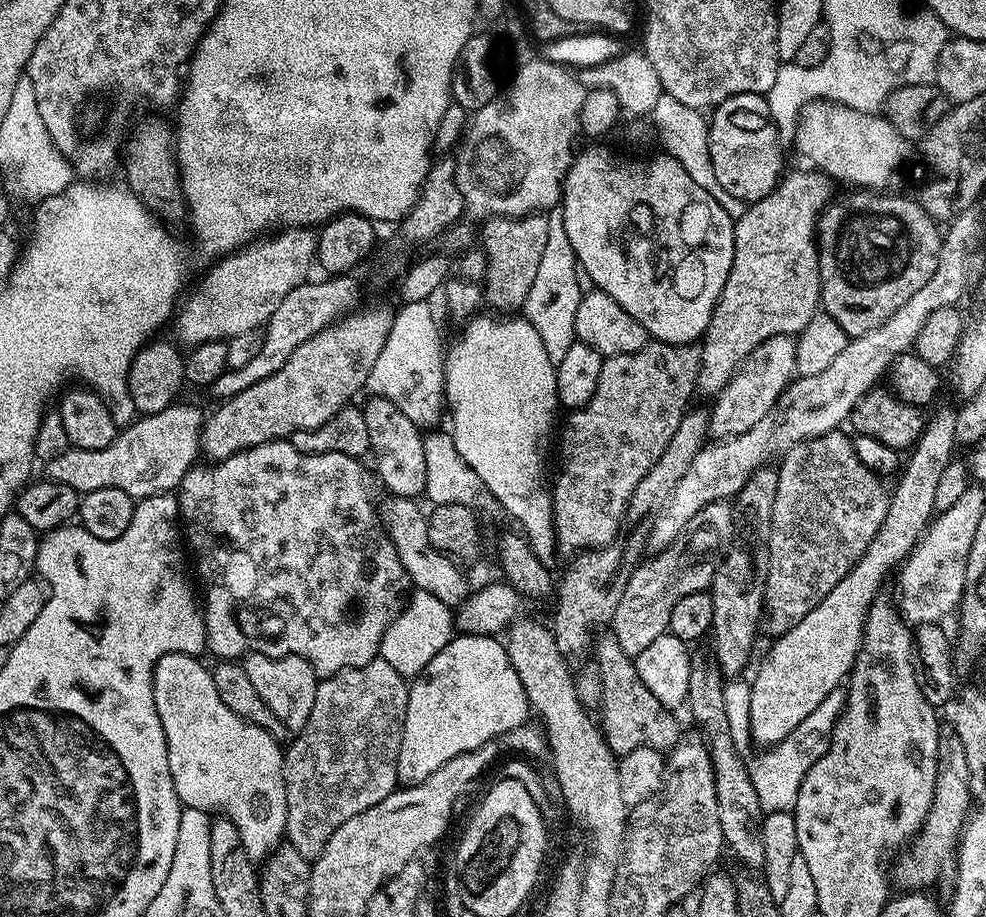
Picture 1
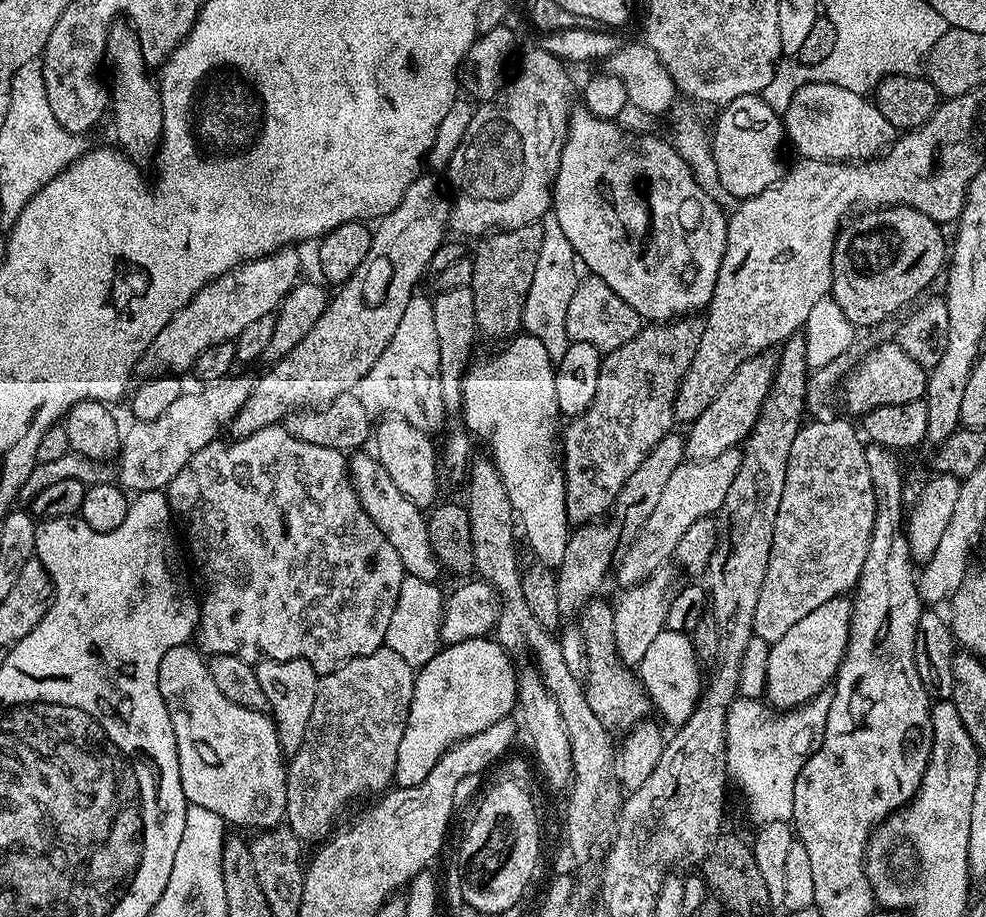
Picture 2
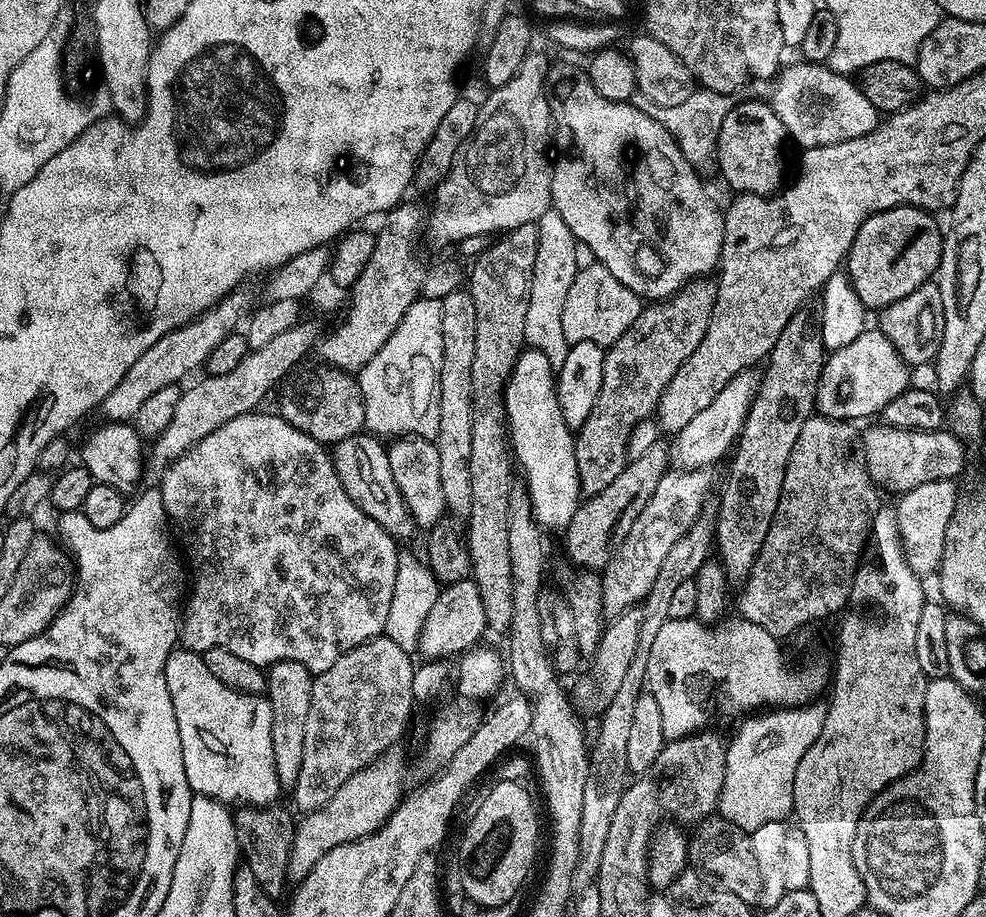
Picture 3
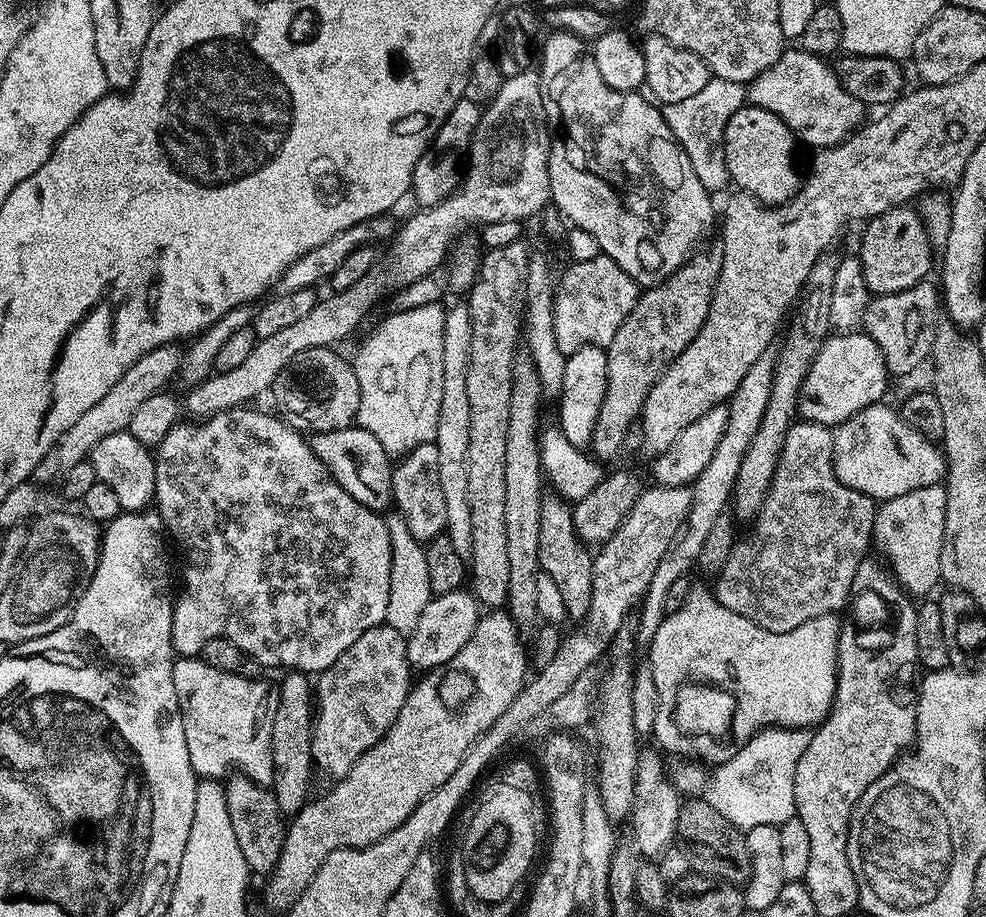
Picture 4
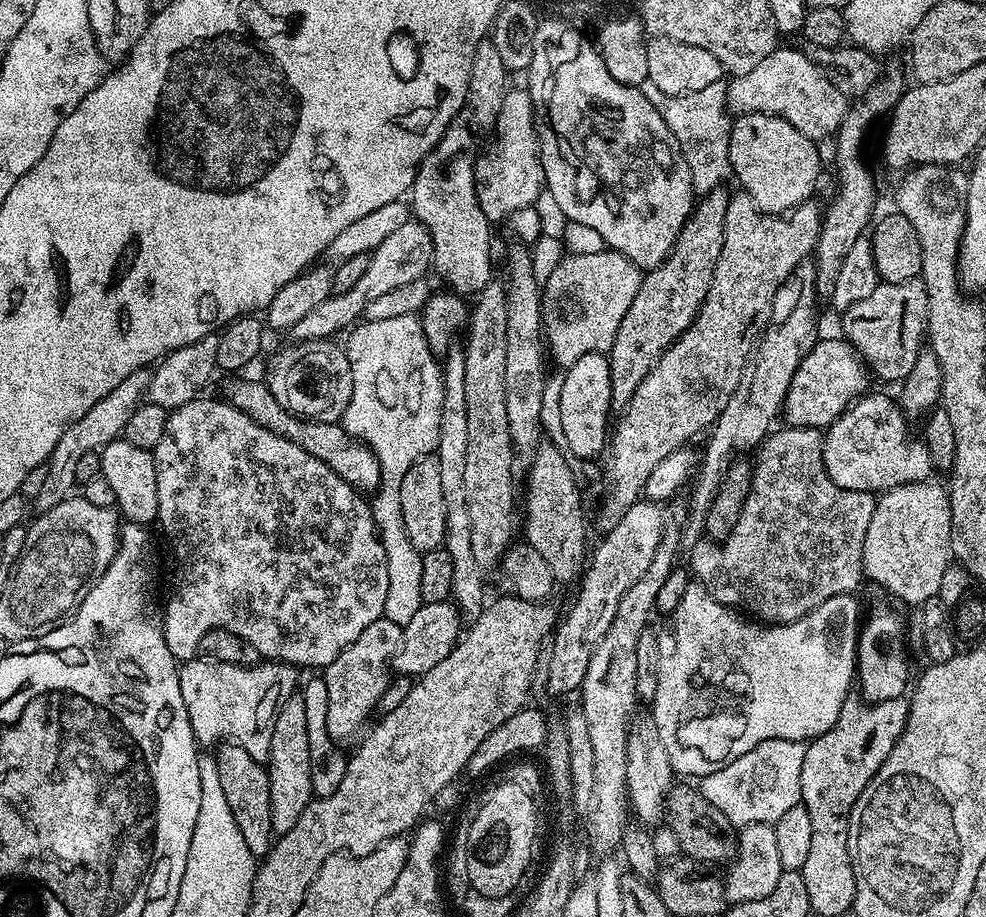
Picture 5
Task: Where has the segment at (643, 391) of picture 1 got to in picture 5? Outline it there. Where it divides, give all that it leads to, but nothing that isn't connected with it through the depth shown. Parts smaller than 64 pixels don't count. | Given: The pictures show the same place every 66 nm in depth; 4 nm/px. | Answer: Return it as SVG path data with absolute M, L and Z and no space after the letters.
M725 188L711 189L695 201L668 257L657 268L643 273L638 294L634 294L634 302L630 302L630 310L626 310L626 318L622 318L622 326L618 326L612 343L608 365L613 409L627 407L642 378L650 374L665 350L694 322L710 290L710 282L714 282L714 266L718 266L722 254L726 206L730 199Z

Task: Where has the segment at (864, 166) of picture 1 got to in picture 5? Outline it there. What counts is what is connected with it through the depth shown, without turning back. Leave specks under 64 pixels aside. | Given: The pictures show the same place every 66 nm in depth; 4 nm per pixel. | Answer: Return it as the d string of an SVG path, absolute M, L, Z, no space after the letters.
M777 46L770 55L762 58L754 70L727 81L728 108L733 113L765 112L781 116L794 130L806 138L820 142L823 136L831 137L840 129L840 123L850 111L849 97L843 96L834 86L831 76L814 63L811 55L795 52L792 48Z

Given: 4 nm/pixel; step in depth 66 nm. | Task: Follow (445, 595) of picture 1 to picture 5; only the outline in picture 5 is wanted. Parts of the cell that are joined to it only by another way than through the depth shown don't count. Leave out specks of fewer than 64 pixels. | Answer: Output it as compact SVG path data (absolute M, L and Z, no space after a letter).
M238 378L226 393L229 403L233 404L238 410L242 410L247 417L256 422L266 430L270 430L271 433L278 434L279 437L286 438L287 441L294 442L295 445L300 446L306 450L308 454L313 454L314 458L318 458L319 461L326 462L334 474L338 474L338 478L342 478L351 488L355 488L357 492L361 494L375 493L376 489L380 487L380 467L378 466L377 456L368 448L361 440L357 440L356 437L349 435L345 431L341 423L326 423L318 422L316 420L308 420L304 417L296 416L293 412L287 411L276 398L274 394L270 393L267 383L263 381L256 382L254 380L240 380L244 378Z

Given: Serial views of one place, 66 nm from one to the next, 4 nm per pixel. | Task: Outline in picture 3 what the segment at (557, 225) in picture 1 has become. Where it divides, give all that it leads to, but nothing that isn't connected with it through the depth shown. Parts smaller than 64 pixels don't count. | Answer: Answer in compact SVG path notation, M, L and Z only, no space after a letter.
M550 207L542 218L537 220L538 249L534 258L534 270L531 274L530 301L526 310L525 343L547 358L553 371L559 371L566 362L569 350L568 339L562 331L562 307L566 304L566 296L570 286L579 272L575 261L575 246L571 230L566 226L565 219Z

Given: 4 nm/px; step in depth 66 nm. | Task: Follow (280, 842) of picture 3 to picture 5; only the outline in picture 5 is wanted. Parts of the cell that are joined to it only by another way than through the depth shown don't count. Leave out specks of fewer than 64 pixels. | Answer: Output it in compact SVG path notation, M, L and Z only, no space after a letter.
M225 742L215 749L214 755L218 779L226 802L234 813L234 822L238 822L238 830L241 831L246 846L250 846L250 854L263 858L268 855L274 843L268 769L263 763L250 758L250 754L246 754L246 750L242 750L242 746L237 744Z

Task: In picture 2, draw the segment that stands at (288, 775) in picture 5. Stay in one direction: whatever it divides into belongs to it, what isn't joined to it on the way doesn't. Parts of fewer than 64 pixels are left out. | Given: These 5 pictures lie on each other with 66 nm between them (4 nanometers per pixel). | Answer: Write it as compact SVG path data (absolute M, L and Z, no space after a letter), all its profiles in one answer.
M261 659L255 665L258 686L262 686L262 694L266 694L267 711L272 723L276 726L280 751L290 758L302 746L302 738L306 738L306 726L310 726L310 714L314 714L314 698L318 694L319 679L305 660L269 660Z

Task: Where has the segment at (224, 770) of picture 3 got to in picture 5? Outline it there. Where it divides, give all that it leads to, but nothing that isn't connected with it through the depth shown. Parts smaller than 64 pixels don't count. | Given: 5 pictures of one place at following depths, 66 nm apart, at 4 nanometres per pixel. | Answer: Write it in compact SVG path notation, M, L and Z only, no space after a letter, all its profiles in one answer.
M197 658L195 660L186 660L179 665L180 670L180 685L182 686L182 702L186 702L186 710L190 718L190 726L196 735L197 745L204 746L204 744L212 744L211 746L219 746L225 742L229 744L237 744L242 746L242 750L246 750L246 754L250 754L250 758L256 761L267 761L270 754L270 738L274 734L274 718L278 714L278 710L282 706L282 702L286 702L297 691L296 675L297 669L290 664L281 664L279 662L257 662L254 664L227 664L226 662L218 662L217 660L210 660L207 658Z

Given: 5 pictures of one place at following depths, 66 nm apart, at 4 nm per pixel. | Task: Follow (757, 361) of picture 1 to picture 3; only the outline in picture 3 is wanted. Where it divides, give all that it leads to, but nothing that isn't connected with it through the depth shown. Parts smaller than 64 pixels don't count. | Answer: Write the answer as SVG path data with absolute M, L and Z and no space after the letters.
M756 368L739 372L737 376L730 378L730 382L726 382L726 386L722 386L722 390L718 390L718 398L714 398L714 402L710 402L706 410L701 410L687 426L682 426L682 430L674 433L668 444L668 462L675 471L711 469L712 464L718 463L724 455L725 459L733 451L756 396L760 377L761 373Z

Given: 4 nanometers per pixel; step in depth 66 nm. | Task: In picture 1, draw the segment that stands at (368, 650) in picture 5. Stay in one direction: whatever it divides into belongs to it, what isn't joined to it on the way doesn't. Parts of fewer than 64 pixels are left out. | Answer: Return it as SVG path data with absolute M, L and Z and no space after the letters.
M379 658L372 660L366 666L357 668L347 668L338 674L321 679L316 686L314 694L314 710L310 710L310 722L301 732L295 733L293 742L284 752L284 785L286 786L286 840L302 854L302 858L309 862L322 854L330 834L342 826L342 822L347 822L349 818L354 818L354 814L362 814L362 810L370 810L370 806L378 806L382 798L386 798L391 792L395 792L398 787L398 756L399 746L402 745L403 724L406 722L407 700L409 681L394 666L390 666L385 660Z

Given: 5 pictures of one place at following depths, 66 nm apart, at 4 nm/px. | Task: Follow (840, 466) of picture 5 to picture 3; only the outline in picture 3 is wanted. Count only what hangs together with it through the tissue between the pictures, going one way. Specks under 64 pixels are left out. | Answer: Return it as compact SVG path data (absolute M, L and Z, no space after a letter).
M876 422L864 432L862 463L868 469L873 484L889 488L895 494L914 490L926 482L956 480L964 468L965 441L950 430L913 430L907 426Z

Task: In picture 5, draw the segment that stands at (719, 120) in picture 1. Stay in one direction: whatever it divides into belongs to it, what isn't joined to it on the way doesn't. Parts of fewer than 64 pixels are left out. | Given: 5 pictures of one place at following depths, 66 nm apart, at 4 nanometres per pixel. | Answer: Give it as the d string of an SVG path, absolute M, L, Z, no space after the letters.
M746 112L731 121L729 130L729 166L731 175L741 184L743 195L756 203L757 209L769 214L787 214L800 204L813 199L816 179L820 176L820 152L817 141L806 138L790 122L781 116L771 116L765 112Z

